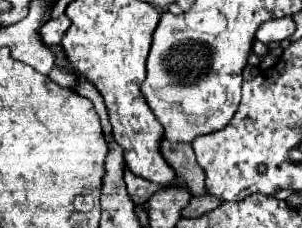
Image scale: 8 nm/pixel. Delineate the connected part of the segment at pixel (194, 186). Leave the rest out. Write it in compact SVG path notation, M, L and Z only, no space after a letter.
M168 139L160 141L160 153L166 163L176 171L176 175L188 185L192 195L204 195L204 175L202 167L196 163L196 155L190 143L170 143Z

